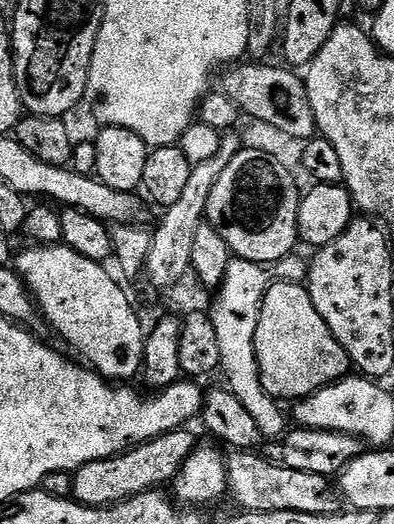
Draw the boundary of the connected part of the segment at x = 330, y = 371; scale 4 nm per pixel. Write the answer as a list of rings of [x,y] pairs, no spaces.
[[[278,281],[271,282],[270,288],[262,297],[262,312],[256,329],[256,361],[264,389],[273,399],[279,401],[285,399],[301,401],[307,395],[314,395],[320,388],[338,382],[349,372],[346,370],[351,370],[352,367],[350,358],[347,357],[340,341],[336,341],[332,329],[328,329],[324,317],[316,313],[316,305],[312,305],[309,290],[303,284],[301,287],[298,283],[278,283]]]

